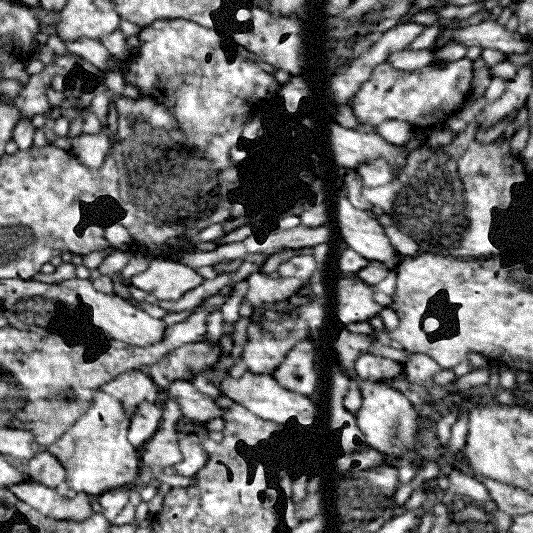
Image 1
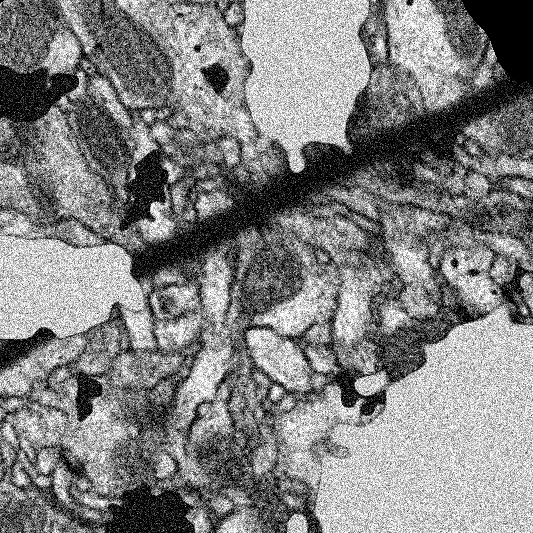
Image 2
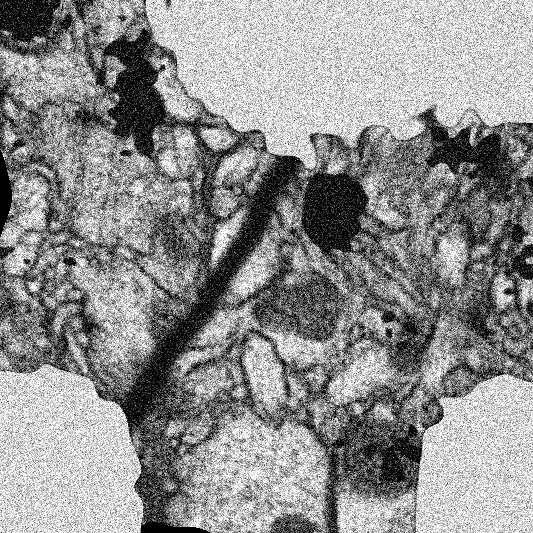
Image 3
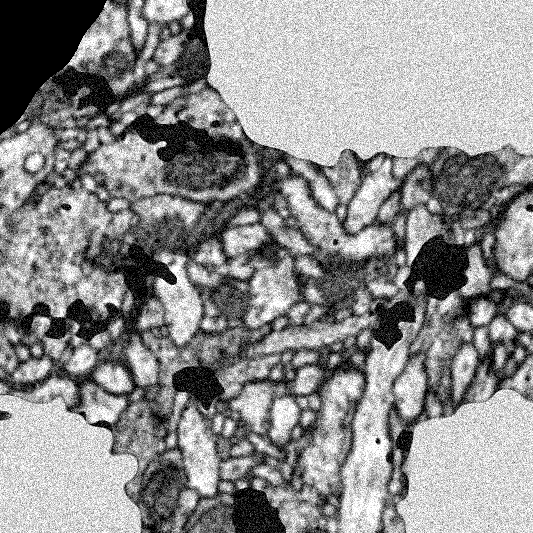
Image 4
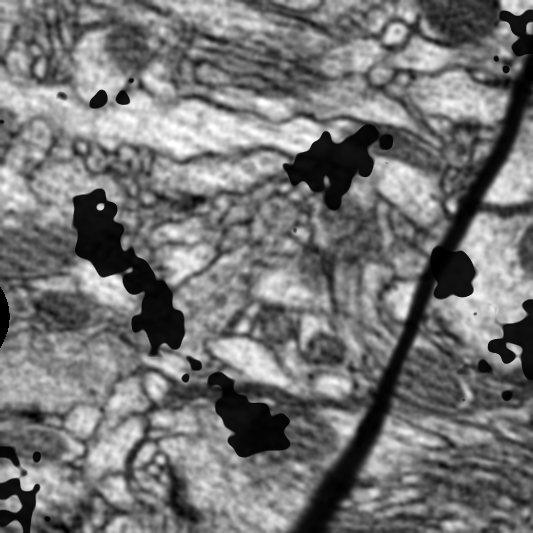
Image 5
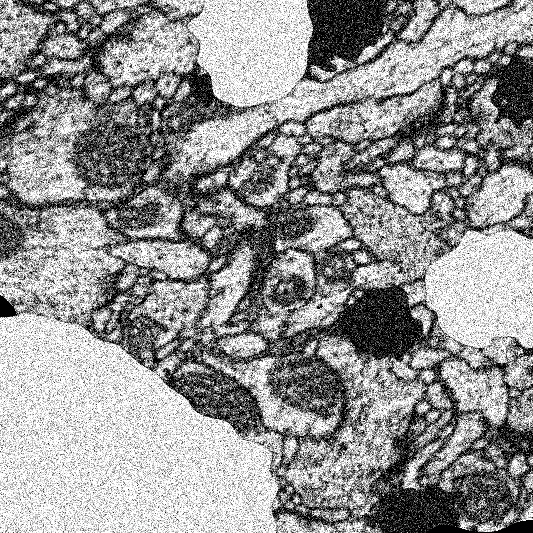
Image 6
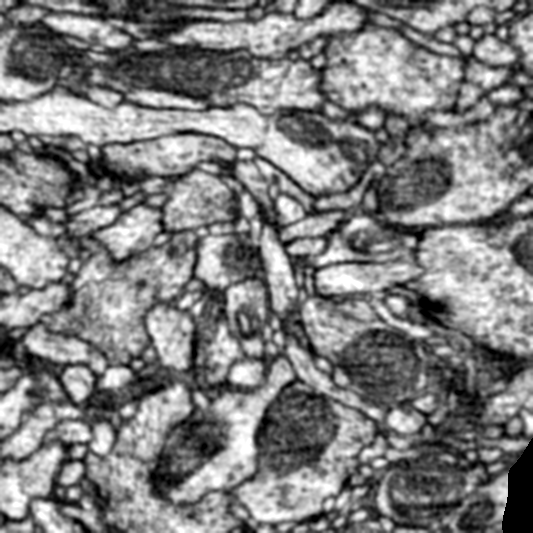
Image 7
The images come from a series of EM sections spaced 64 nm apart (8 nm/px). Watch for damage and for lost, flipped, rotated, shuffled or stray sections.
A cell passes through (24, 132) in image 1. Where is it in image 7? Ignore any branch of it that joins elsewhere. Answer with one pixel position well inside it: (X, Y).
(4, 144)

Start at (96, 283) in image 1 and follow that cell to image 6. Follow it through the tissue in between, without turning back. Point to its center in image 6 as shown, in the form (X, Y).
(471, 186)

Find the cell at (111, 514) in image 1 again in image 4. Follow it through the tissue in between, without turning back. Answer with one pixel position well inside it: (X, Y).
(34, 370)

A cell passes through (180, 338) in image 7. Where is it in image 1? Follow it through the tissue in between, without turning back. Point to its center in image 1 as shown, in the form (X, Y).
(261, 394)

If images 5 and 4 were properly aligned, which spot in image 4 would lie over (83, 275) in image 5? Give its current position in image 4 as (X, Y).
(201, 492)

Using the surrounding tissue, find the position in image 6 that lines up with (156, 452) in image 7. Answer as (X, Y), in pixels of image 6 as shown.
(354, 387)

